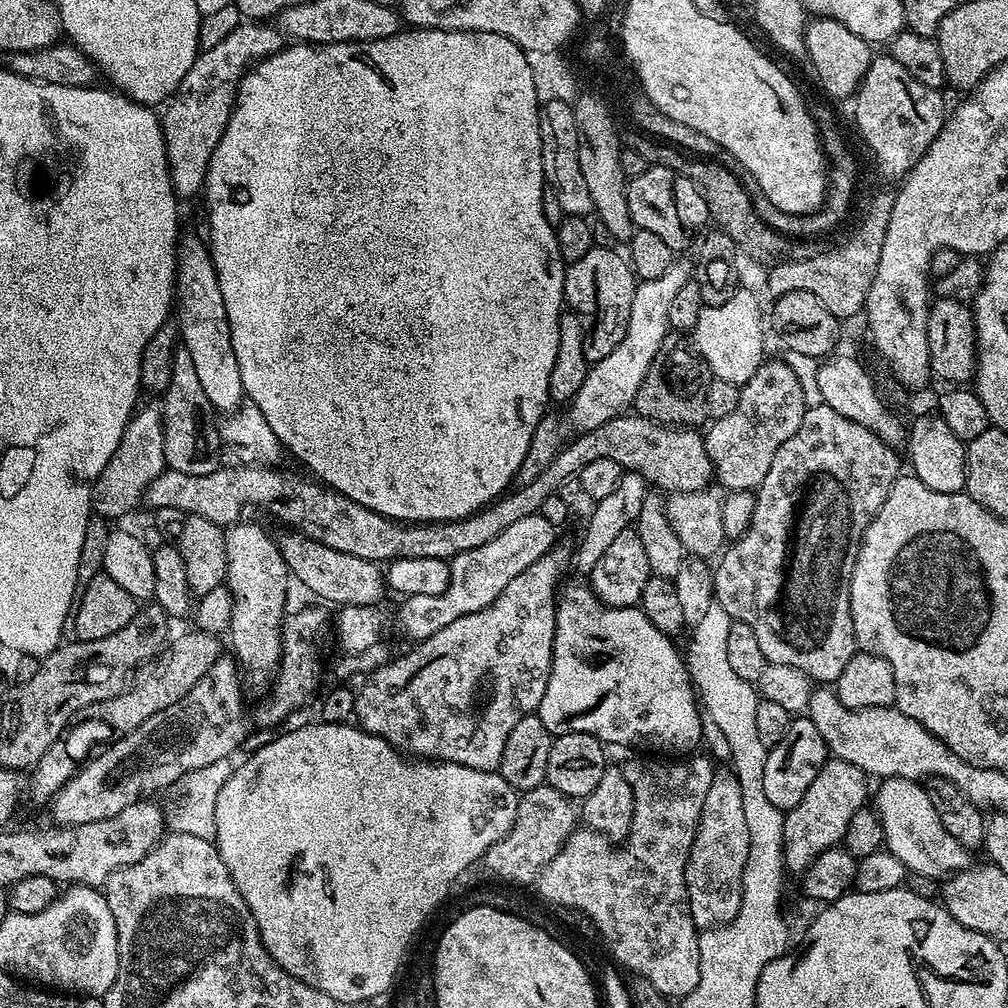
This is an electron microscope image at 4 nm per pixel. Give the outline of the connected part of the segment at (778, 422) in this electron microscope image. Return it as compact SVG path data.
M765 359L760 369L745 384L740 385L738 406L726 418L712 420L703 433L706 454L712 464L715 483L728 492L752 492L770 474L770 462L778 454L778 446L786 438L794 438L802 418L804 384L788 364L780 360Z

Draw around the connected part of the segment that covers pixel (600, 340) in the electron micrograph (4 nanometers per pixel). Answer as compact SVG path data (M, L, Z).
M592 247L582 258L571 261L564 273L564 302L576 313L584 327L584 354L589 362L606 358L626 334L630 306L634 302L637 279L632 265L617 249Z

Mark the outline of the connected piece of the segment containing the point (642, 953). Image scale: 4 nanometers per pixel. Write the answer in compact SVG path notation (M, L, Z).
M696 754L691 758L674 761L662 761L656 758L648 758L652 760L634 758L625 765L623 764L621 772L626 778L626 782L629 783L631 792L635 794L634 816L631 819L631 830L623 847L617 846L602 834L593 832L591 828L584 826L568 837L567 842L560 847L560 852L554 854L552 861L542 870L542 873L545 874L543 880L544 893L547 893L547 896L550 896L554 900L564 901L568 904L579 904L580 908L586 908L599 921L600 927L598 930L600 931L602 940L608 943L608 948L612 951L612 956L617 961L612 960L620 966L625 964L630 970L629 973L638 976L647 973L651 984L667 998L674 998L674 996L676 996L675 998L683 998L689 996L694 990L694 986L698 986L698 970L700 969L700 963L698 962L698 929L694 918L690 914L690 902L686 894L686 862L689 860L689 852L692 849L694 838L696 837L698 822L702 814L702 802L706 802L707 791L710 790L716 773L715 766L713 767L706 757L700 755Z

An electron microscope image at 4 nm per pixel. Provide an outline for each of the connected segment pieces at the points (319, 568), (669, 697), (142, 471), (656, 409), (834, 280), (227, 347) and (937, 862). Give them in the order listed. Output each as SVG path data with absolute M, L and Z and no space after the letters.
M288 530L285 533L278 543L289 573L295 579L297 576L314 595L335 606L376 606L381 603L379 600L386 593L386 576L377 561L354 558L354 554L342 550L330 550L330 546L322 546L322 542L311 540L300 532Z
M565 583L559 589L556 601L556 629L554 630L554 646L552 647L552 673L546 686L546 694L542 694L542 702L538 709L538 715L542 726L552 732L553 737L571 732L581 732L590 734L598 738L601 744L611 746L611 744L633 744L636 748L649 748L649 753L659 754L664 758L684 758L697 751L696 743L700 740L700 716L702 720L702 709L698 703L696 690L692 682L692 675L688 672L688 665L685 657L675 648L673 641L658 626L646 618L646 614L640 607L634 608L610 608L600 601L595 592L587 583L568 584Z
M141 407L128 421L122 440L118 442L118 448L114 450L110 462L106 462L102 474L98 474L98 478L90 485L92 511L105 521L116 520L119 516L126 515L136 503L139 505L150 482L154 482L154 478L158 478L166 471L164 413L159 407L143 408Z
M683 339L665 340L658 354L654 354L650 362L650 370L646 370L646 378L642 378L642 386L638 386L634 408L639 415L658 424L671 425L679 429L695 429L700 426L698 424L703 425L709 419L706 390L710 373L695 347L687 343L684 345L680 340Z
M891 191L880 192L868 204L864 217L856 224L856 229L829 252L817 251L804 261L782 262L767 269L769 297L775 298L793 292L806 290L814 298L823 300L826 310L838 318L852 316L855 312L865 311L864 299L868 297L874 274L882 254L882 238L886 238L886 226L890 226L890 210L894 206Z
M196 236L179 237L176 246L174 320L178 325L179 343L190 350L202 391L206 393L206 398L210 398L217 413L227 414L235 412L245 403L246 397L242 374L238 374L238 360L234 358L234 346L230 342L230 326L226 318L226 306L222 302L222 290L218 290L214 260L204 246L205 241L201 240Z
M890 776L881 779L879 784L880 789L874 792L874 810L882 822L884 848L905 864L909 873L944 878L969 867L969 849L963 848L951 834L946 834L936 813L936 802L930 799L923 783Z

